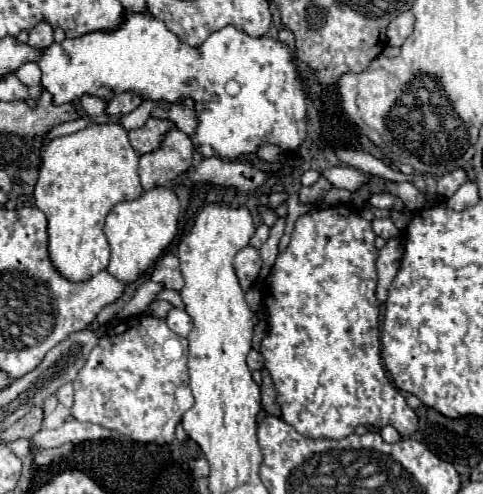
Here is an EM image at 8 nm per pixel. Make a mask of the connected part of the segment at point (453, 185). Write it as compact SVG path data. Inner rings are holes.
M459 167L459 169L443 175L443 177L437 181L437 195L449 199L465 181L467 181L467 173L465 173L463 167Z

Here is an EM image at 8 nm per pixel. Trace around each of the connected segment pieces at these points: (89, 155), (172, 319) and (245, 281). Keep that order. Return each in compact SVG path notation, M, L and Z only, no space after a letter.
M91 123L85 129L55 137L43 151L43 167L39 171L39 181L35 185L35 203L45 213L49 223L49 259L53 267L69 281L87 281L89 277L97 275L99 271L107 269L109 265L109 243L103 235L103 225L107 213L113 209L113 205L121 201L133 201L143 193L143 187L139 183L137 175L137 163L139 155L129 145L127 131L117 123L105 123L97 125Z
M171 309L169 311L169 315L167 315L167 325L169 325L169 329L171 331L175 331L177 335L189 335L191 333L191 329L193 329L193 321L191 321L191 317L185 313L185 311L181 311L181 309Z
M245 247L235 255L235 273L239 277L241 289L247 291L259 277L261 271L261 257L255 247Z

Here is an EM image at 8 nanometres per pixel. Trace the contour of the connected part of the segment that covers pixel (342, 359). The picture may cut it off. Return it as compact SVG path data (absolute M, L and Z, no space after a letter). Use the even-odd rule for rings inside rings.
M345 205L325 207L317 213L301 215L295 221L287 249L277 255L277 261L263 285L269 333L261 341L259 351L273 377L283 419L295 427L297 433L309 439L341 439L351 435L357 425L375 429L393 425L403 437L409 437L419 427L417 413L407 407L403 393L393 387L381 363L381 303L375 297L377 249L373 241L375 233L371 223Z

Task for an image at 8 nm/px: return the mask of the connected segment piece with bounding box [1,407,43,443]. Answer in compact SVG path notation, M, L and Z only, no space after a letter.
M35 407L33 411L29 411L23 419L19 419L17 423L13 423L11 427L7 427L3 433L1 433L1 441L9 443L9 441L15 441L15 439L29 439L31 435L35 435L41 427L41 421L43 421L43 411L39 407Z

